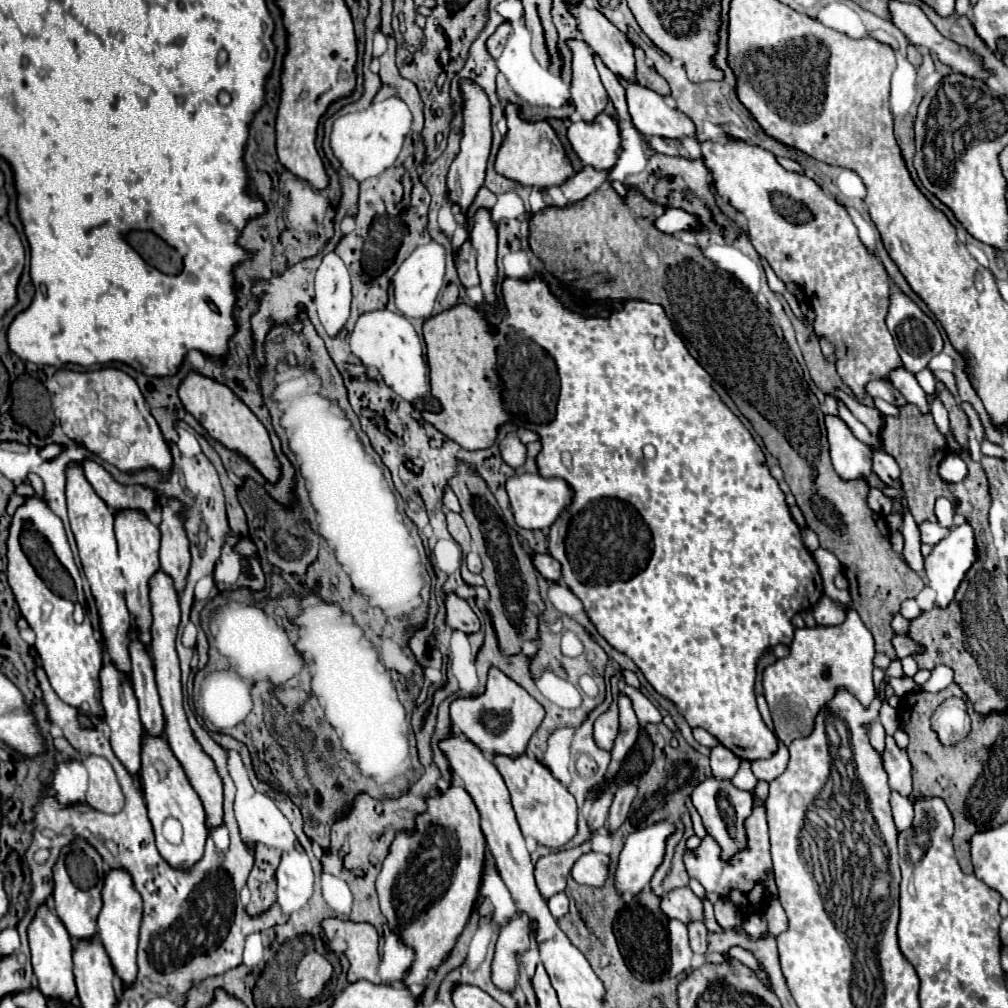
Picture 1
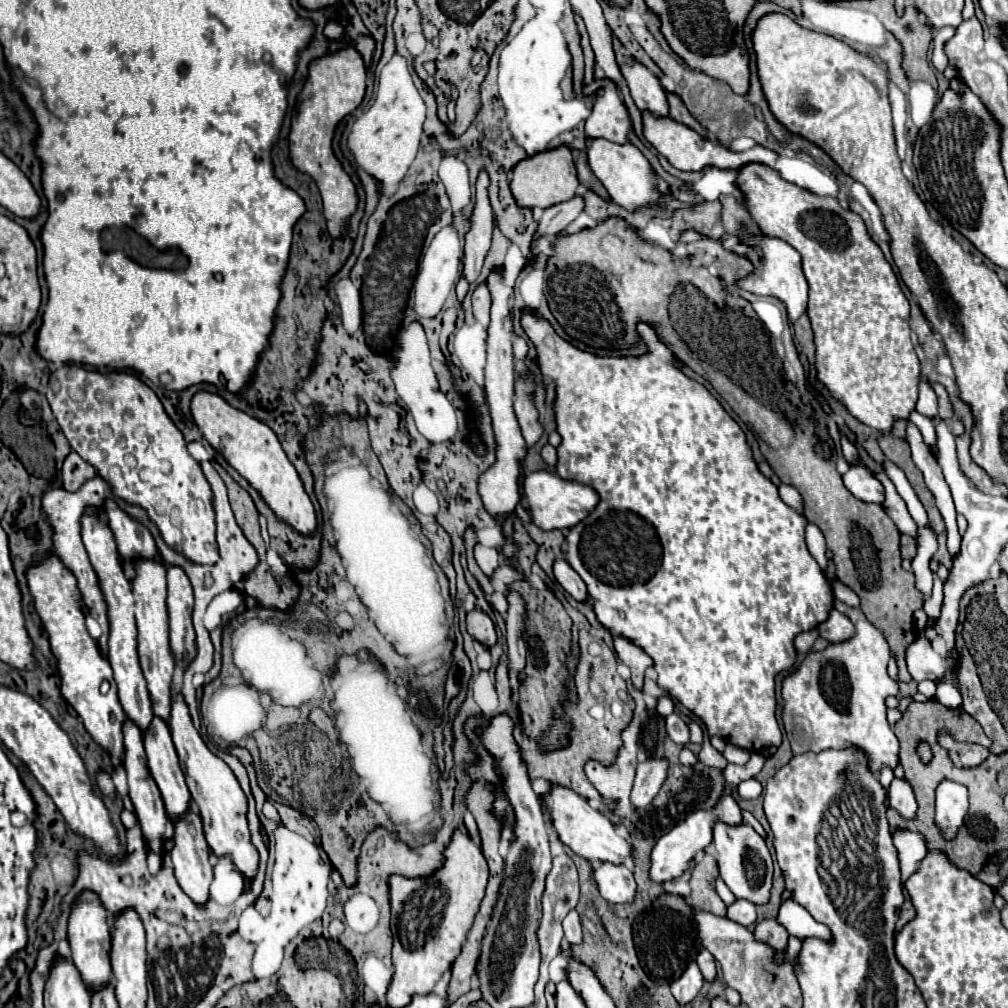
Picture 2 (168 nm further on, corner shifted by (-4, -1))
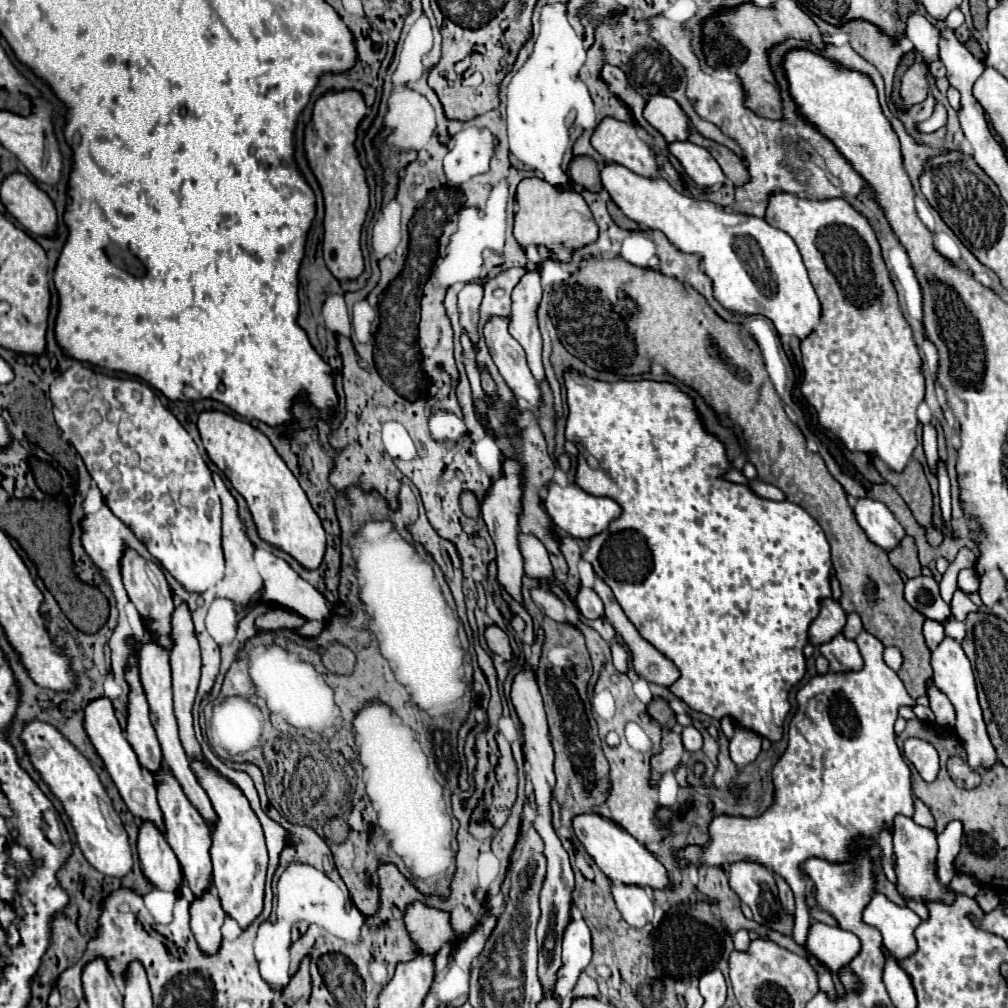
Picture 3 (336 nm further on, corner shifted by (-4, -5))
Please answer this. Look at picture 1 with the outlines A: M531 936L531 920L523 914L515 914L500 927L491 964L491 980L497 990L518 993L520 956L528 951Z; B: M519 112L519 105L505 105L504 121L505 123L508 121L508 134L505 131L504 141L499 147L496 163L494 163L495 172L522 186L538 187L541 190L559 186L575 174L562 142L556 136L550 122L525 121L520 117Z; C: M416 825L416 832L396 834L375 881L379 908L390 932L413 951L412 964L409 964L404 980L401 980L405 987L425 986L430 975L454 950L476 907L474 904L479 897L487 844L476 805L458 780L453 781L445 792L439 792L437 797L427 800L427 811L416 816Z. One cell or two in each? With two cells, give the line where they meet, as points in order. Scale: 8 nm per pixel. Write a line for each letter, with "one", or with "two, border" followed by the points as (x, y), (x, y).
A: one
B: one
C: one

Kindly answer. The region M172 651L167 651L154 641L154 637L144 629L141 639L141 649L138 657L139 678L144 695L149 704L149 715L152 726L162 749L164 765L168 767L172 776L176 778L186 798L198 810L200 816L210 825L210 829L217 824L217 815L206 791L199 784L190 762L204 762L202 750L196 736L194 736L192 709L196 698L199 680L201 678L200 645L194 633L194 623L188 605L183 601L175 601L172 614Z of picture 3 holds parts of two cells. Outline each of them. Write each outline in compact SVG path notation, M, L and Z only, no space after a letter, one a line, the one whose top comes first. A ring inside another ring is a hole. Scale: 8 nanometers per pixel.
M175 601L175 610L172 614L172 651L169 651L169 663L173 682L173 709L176 715L180 742L189 761L204 762L202 750L196 736L194 736L192 709L196 698L199 680L201 678L200 645L194 633L194 623L188 605L183 601Z
M148 629L143 631L144 636L140 638L141 649L138 657L139 678L149 704L150 720L154 729L156 729L158 741L162 749L164 765L172 772L172 776L176 778L178 784L182 787L186 798L192 802L192 806L198 810L200 816L210 825L211 829L217 824L217 815L208 795L206 795L206 791L199 784L197 776L190 766L189 758L186 756L186 752L184 752L180 742L176 715L174 715L173 709L173 682L169 663L169 651L156 644L154 637L152 637Z

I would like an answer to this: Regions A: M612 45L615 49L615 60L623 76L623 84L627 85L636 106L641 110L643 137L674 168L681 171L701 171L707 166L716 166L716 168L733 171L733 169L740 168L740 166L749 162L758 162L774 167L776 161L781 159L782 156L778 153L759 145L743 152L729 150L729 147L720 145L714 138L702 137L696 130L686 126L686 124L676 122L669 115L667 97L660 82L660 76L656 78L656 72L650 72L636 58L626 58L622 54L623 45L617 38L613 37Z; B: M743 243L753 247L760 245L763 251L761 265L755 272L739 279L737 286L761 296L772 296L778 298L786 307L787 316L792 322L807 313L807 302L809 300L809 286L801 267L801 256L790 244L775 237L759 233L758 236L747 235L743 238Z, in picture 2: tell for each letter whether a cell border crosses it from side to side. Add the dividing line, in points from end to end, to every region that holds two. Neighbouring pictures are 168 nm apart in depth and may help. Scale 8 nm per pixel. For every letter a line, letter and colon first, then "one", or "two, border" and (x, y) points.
A: two, border (641, 111), (647, 110), (658, 117), (668, 115)
B: one

